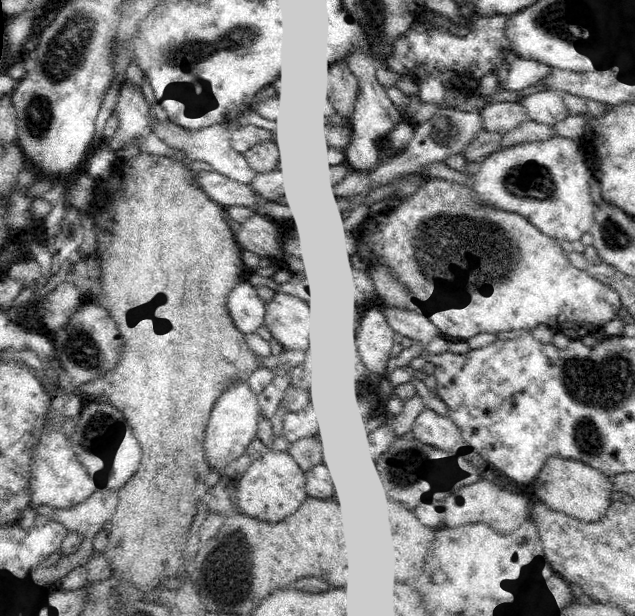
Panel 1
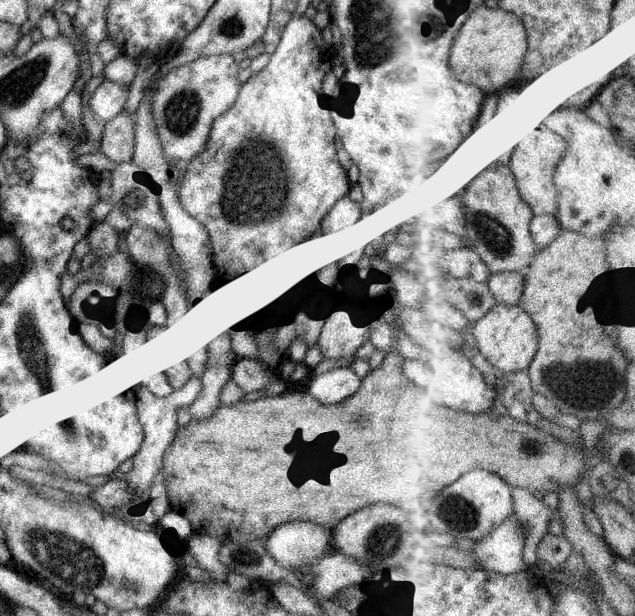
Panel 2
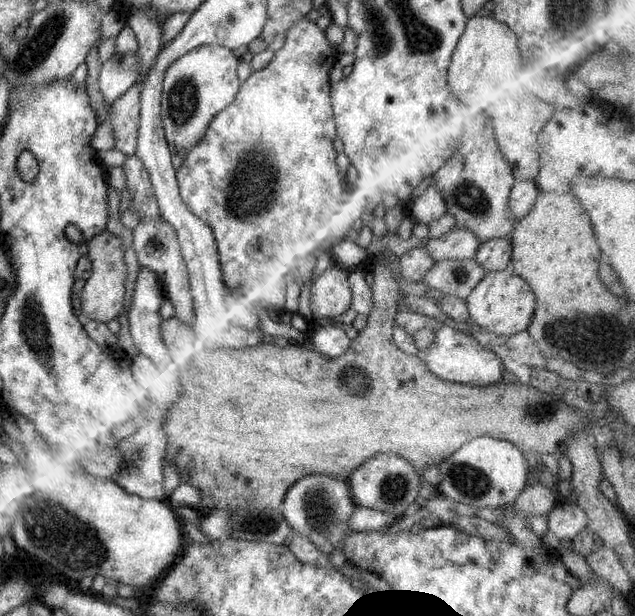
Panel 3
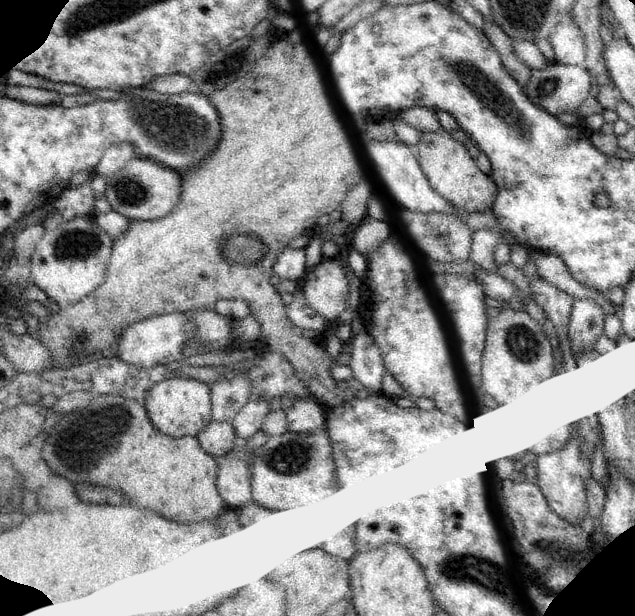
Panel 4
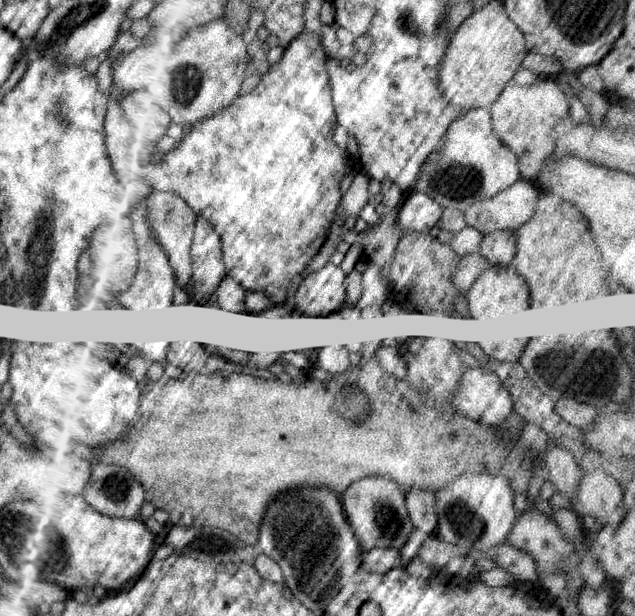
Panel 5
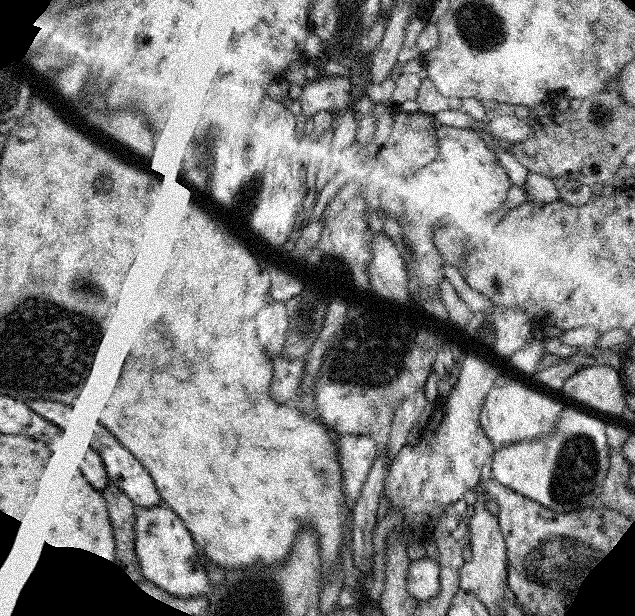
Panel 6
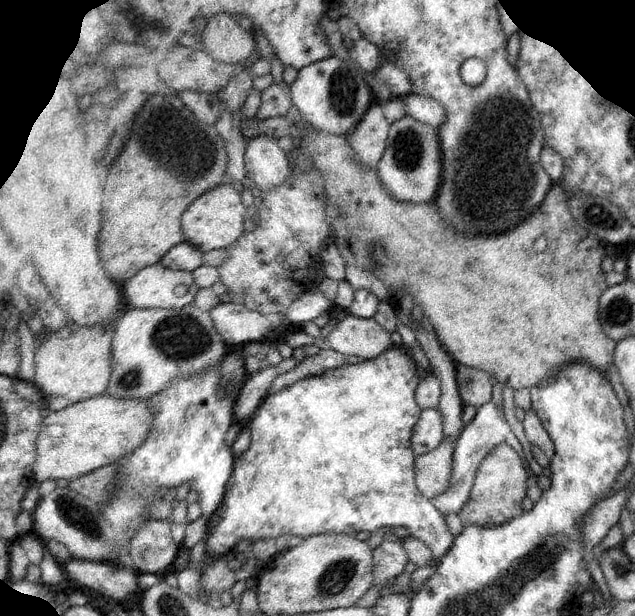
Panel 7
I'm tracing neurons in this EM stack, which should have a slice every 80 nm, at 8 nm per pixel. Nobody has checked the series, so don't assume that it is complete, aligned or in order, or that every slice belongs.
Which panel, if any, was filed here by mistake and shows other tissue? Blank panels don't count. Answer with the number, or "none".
6

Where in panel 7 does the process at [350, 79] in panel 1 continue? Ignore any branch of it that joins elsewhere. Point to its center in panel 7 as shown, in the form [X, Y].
[501, 481]

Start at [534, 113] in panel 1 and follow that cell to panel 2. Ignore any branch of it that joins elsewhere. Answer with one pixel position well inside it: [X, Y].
[109, 99]

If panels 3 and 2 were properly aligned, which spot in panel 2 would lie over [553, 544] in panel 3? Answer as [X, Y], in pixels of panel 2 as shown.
[539, 570]

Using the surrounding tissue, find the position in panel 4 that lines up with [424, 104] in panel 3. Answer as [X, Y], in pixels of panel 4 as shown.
[404, 525]

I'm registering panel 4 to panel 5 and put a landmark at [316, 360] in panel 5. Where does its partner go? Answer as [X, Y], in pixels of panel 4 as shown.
[302, 253]

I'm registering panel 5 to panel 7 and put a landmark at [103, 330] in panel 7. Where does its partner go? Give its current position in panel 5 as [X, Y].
[527, 152]

